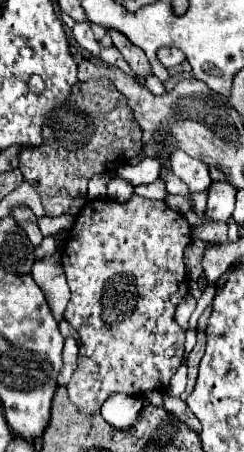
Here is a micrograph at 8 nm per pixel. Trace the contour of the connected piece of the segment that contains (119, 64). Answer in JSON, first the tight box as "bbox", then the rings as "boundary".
{"bbox":[100,46,132,74],"boundary":[[[116,46],[102,48],[102,52],[100,52],[100,60],[102,60],[102,62],[106,62],[106,64],[110,64],[110,66],[116,66],[116,68],[124,70],[126,74],[132,74],[132,70],[130,70],[128,62],[120,56],[120,52],[116,50]]]}

